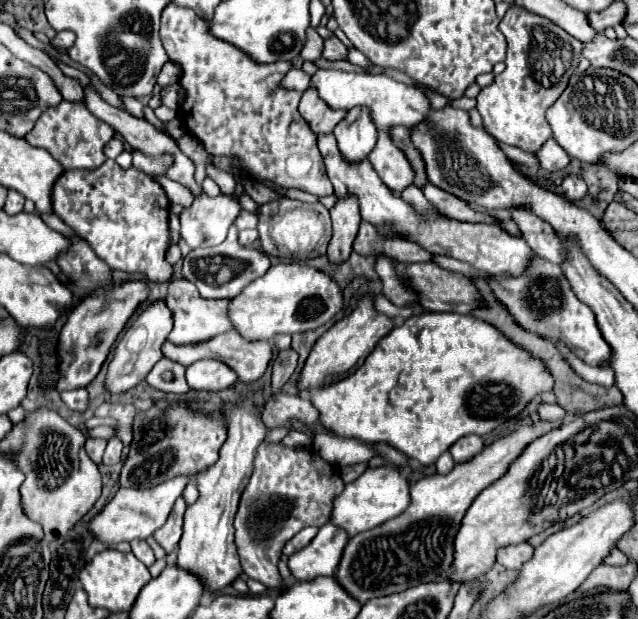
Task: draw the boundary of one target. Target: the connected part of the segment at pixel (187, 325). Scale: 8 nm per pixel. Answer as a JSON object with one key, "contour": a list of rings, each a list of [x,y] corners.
{"contour":[[[184,278],[172,280],[168,284],[166,302],[174,314],[174,328],[168,334],[168,340],[172,344],[200,344],[204,340],[210,340],[212,336],[218,336],[218,334],[232,330],[232,322],[228,320],[228,300],[202,298],[196,292],[196,286]]]}

